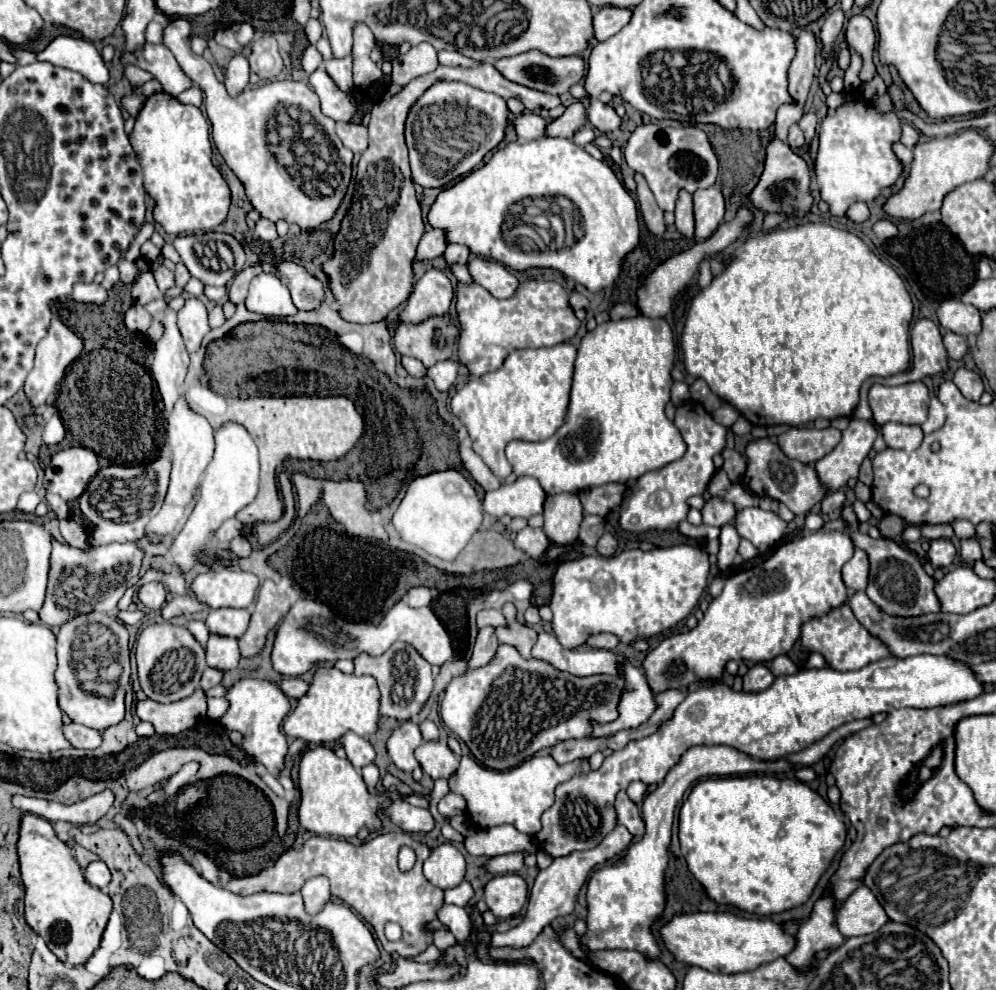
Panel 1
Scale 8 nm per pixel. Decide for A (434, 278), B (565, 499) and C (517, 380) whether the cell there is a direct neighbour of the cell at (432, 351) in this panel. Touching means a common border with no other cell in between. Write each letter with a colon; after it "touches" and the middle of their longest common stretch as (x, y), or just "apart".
A: touches (420, 322)
B: apart
C: apart

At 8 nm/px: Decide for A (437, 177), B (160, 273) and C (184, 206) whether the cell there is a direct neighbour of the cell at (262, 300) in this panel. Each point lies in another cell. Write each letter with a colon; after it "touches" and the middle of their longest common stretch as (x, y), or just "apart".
A: apart
B: apart
C: apart

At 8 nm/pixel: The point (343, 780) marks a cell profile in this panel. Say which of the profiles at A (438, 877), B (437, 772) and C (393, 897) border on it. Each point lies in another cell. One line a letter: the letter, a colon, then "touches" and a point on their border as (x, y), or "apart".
A: apart
B: apart
C: touches (332, 837)

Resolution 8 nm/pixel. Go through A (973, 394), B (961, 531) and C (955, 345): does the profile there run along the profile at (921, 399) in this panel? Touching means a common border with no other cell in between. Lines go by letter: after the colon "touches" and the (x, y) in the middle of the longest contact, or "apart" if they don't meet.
A: apart
B: apart
C: apart

